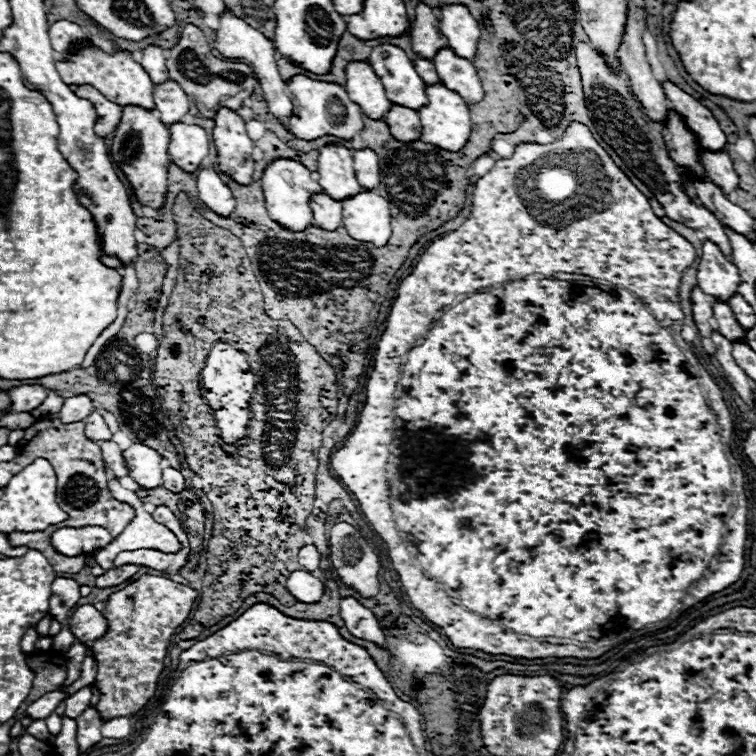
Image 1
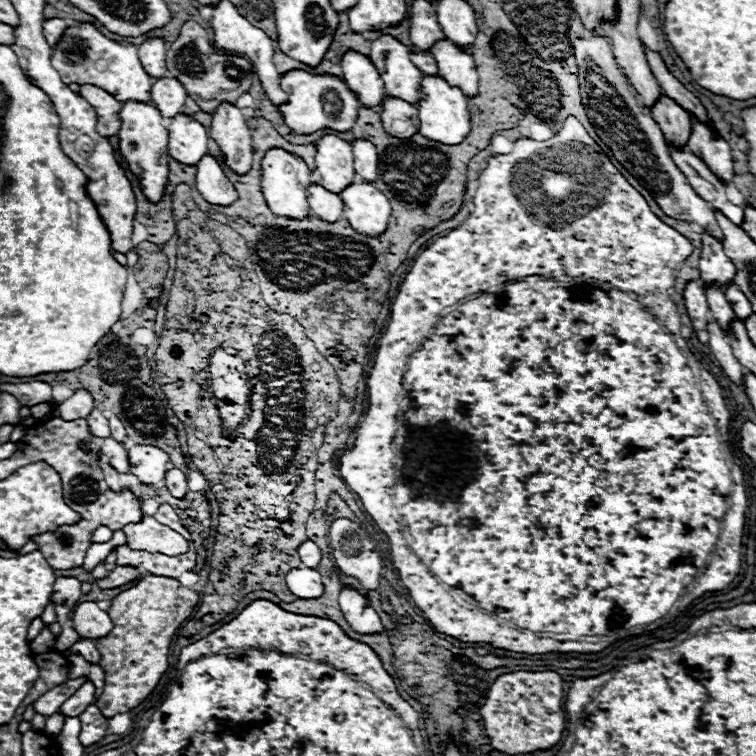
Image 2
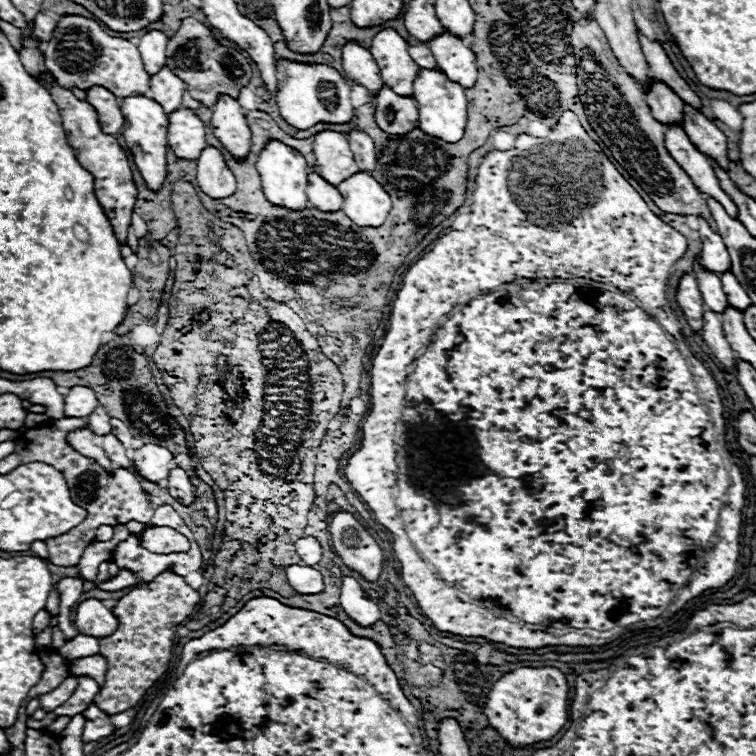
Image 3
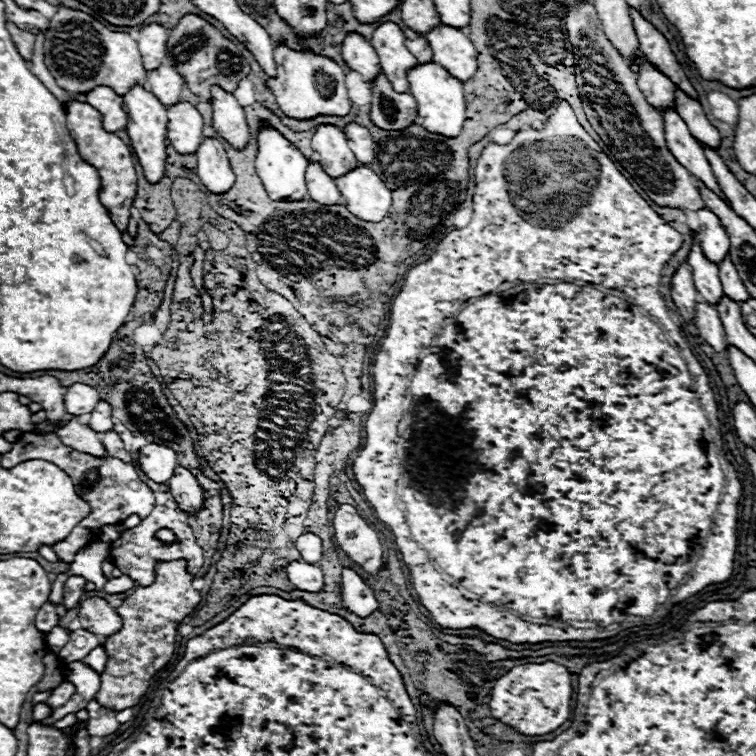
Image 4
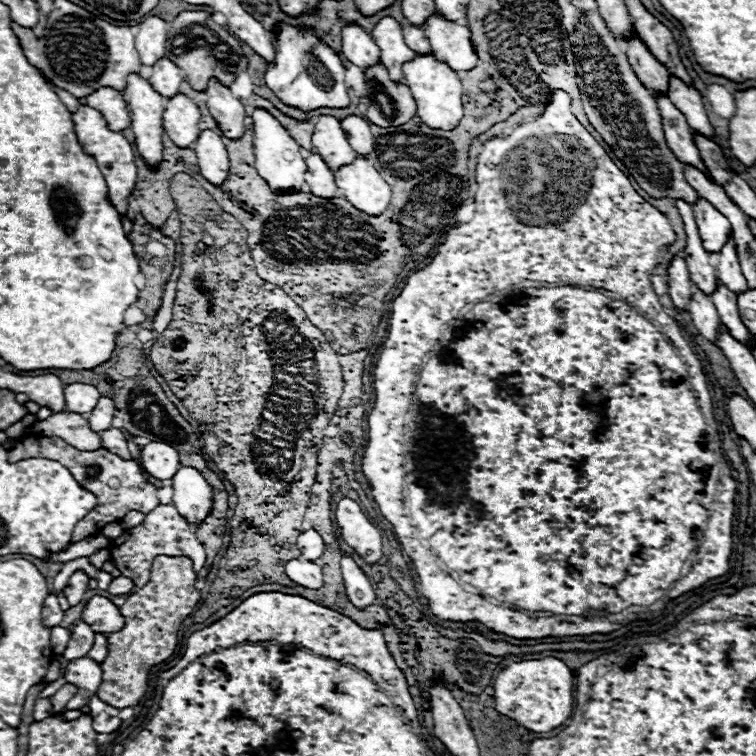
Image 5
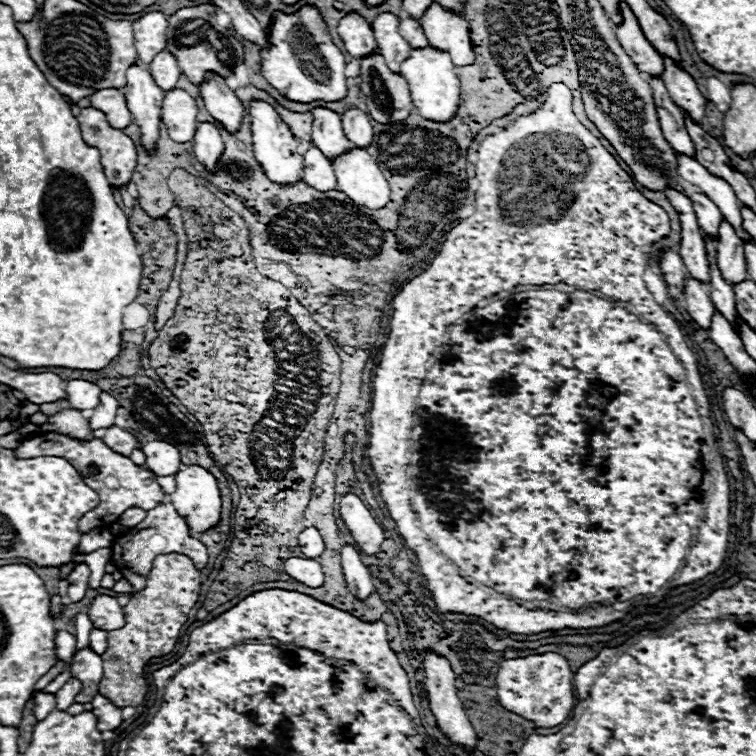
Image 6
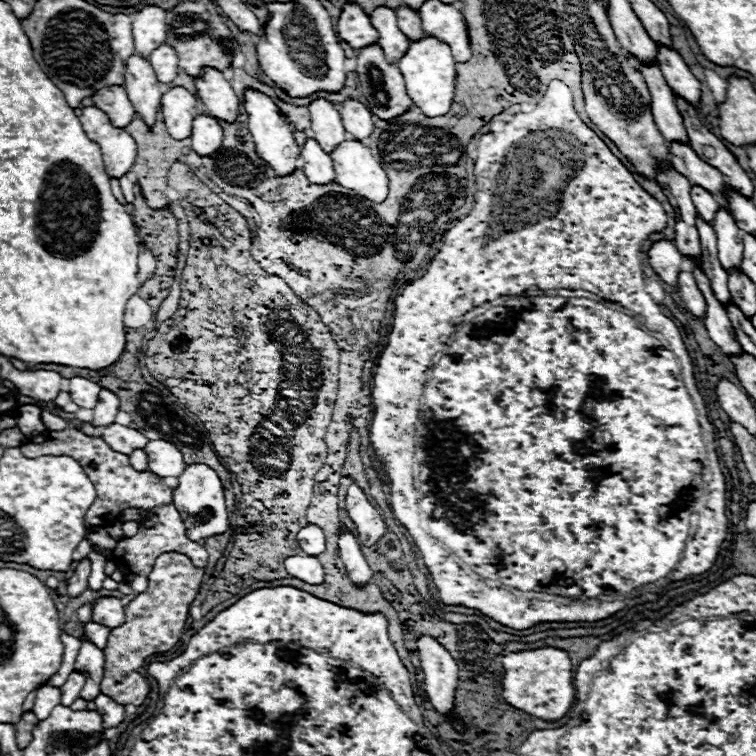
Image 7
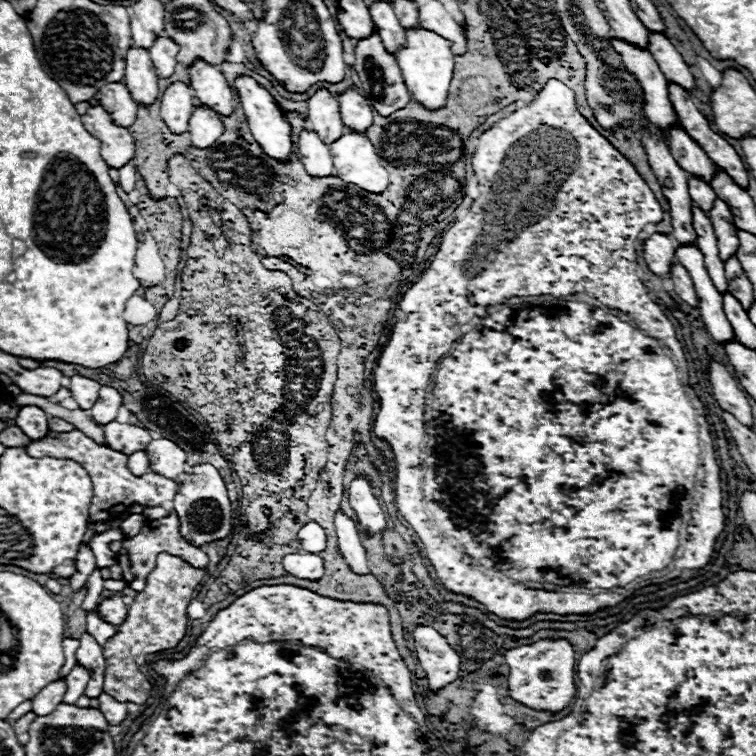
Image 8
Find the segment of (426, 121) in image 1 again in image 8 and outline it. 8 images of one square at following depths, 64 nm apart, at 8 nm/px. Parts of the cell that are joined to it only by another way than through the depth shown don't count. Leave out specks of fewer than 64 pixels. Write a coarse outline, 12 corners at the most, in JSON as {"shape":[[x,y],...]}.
{"shape":[[414,28],[396,60],[410,94],[446,104],[454,54],[442,36]]}

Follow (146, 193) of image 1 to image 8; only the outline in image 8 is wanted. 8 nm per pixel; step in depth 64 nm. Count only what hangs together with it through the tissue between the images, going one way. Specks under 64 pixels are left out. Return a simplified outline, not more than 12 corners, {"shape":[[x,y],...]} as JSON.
{"shape":[[148,50],[126,54],[124,84],[138,104],[158,96],[158,76]]}

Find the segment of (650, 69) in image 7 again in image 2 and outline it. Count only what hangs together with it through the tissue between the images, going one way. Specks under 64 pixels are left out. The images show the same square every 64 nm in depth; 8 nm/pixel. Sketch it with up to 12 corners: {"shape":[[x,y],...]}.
{"shape":[[668,146],[676,166],[704,200],[742,226],[744,210],[690,150]]}

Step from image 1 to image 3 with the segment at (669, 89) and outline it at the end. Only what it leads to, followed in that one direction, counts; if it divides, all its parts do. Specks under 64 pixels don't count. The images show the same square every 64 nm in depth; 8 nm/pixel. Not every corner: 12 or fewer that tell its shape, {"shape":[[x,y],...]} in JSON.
{"shape":[[638,38],[650,76],[664,80],[684,102],[700,98],[672,66],[662,44]]}

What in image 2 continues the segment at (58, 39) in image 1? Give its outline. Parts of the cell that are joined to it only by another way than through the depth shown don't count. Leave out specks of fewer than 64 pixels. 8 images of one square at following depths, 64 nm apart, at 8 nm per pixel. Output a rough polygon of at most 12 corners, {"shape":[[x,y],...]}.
{"shape":[[46,18],[42,32],[50,46],[58,42],[68,24],[62,18]]}

